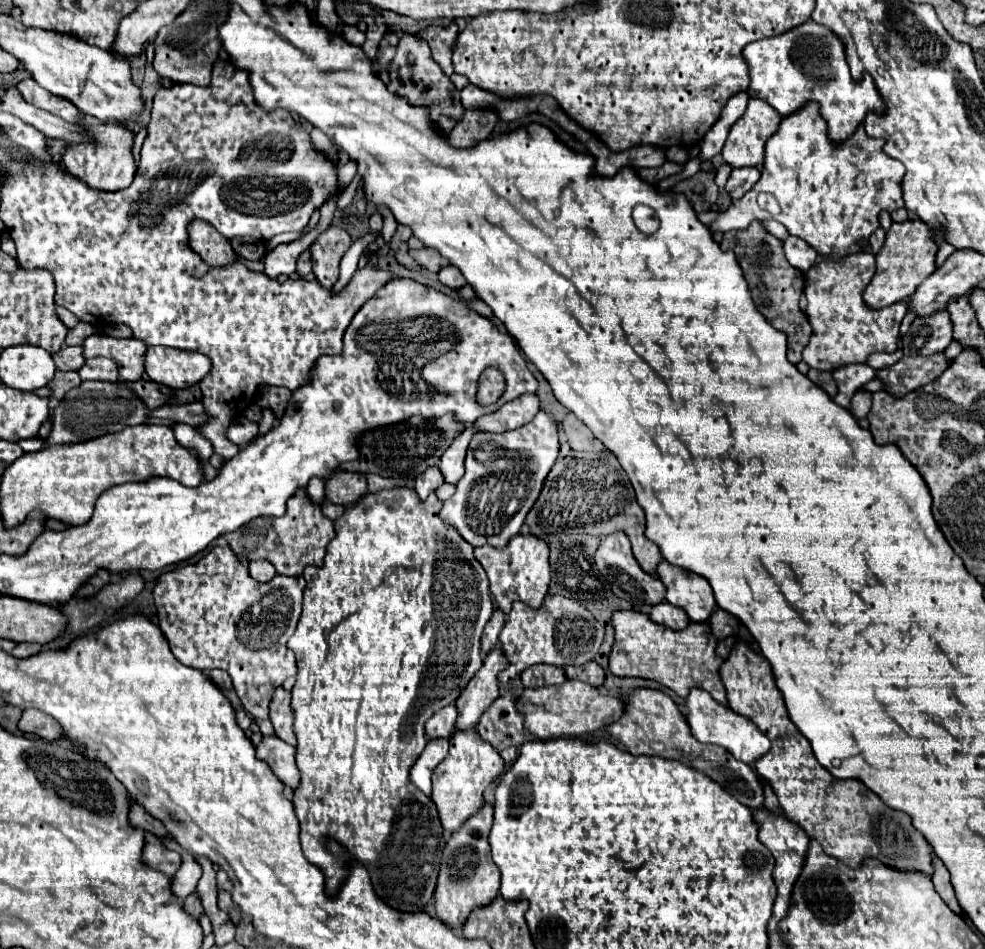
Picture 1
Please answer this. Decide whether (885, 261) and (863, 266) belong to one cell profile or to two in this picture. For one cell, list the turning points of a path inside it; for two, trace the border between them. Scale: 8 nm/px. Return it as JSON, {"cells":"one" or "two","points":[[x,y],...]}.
{"cells":"two","points":[[875,255],[876,273],[869,281],[863,295],[866,304],[873,309],[882,309],[896,302],[907,301]]}

